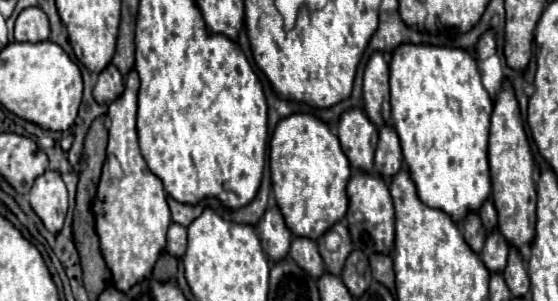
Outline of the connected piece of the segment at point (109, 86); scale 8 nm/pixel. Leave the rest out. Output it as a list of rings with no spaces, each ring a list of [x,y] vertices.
[[[110,63],[100,75],[98,75],[98,81],[96,81],[96,87],[94,87],[94,99],[98,103],[108,103],[108,101],[114,101],[116,97],[120,97],[124,91],[124,77],[122,73]]]

